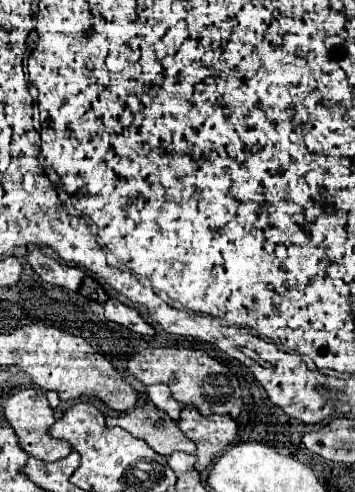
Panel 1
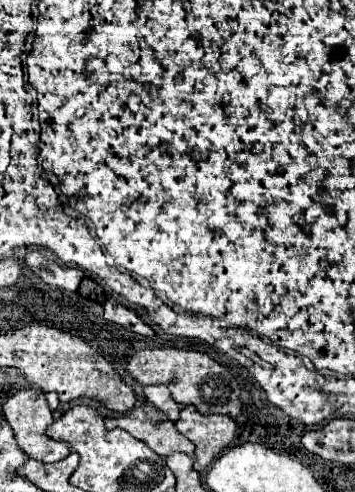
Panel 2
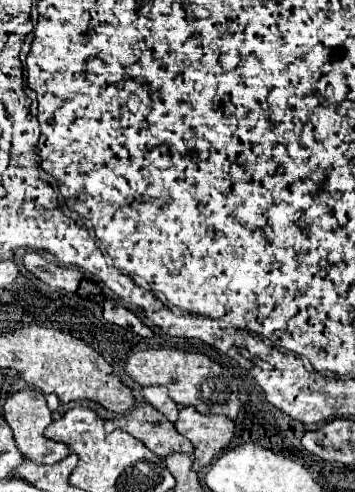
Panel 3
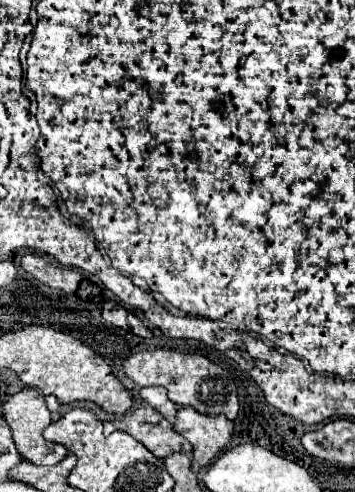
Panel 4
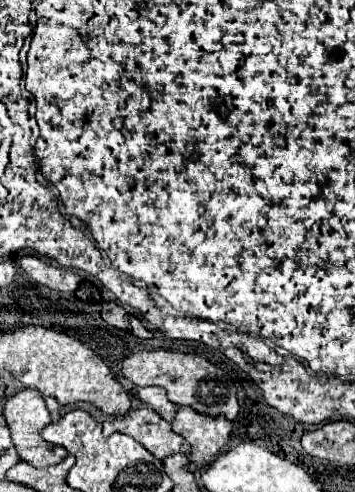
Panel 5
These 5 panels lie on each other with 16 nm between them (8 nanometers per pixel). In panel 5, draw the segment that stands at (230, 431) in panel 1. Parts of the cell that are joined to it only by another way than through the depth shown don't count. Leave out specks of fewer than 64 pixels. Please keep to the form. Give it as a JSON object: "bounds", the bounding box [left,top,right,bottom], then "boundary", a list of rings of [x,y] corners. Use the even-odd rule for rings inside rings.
{"bounds":[172,408,232,472],"boundary":[[[178,408],[172,430],[180,436],[184,436],[190,444],[190,464],[188,468],[192,472],[198,472],[200,468],[208,466],[210,460],[222,450],[222,446],[230,440],[232,422],[224,418],[212,418],[212,416],[200,416],[192,408]]]}

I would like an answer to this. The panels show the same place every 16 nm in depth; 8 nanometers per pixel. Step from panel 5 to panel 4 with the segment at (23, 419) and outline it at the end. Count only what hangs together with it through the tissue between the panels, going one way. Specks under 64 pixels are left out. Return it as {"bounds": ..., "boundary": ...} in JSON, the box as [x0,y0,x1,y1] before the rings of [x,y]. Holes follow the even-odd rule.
{"bounds":[4,388,68,466],"boundary":[[[24,388],[20,390],[18,394],[10,396],[8,402],[4,404],[4,418],[12,430],[12,440],[18,448],[18,454],[36,464],[36,466],[50,466],[50,464],[56,464],[60,460],[64,460],[68,456],[68,450],[66,448],[60,448],[60,444],[48,444],[40,432],[52,422],[50,420],[50,412],[46,408],[46,402],[44,402],[44,396],[32,388]]]}

